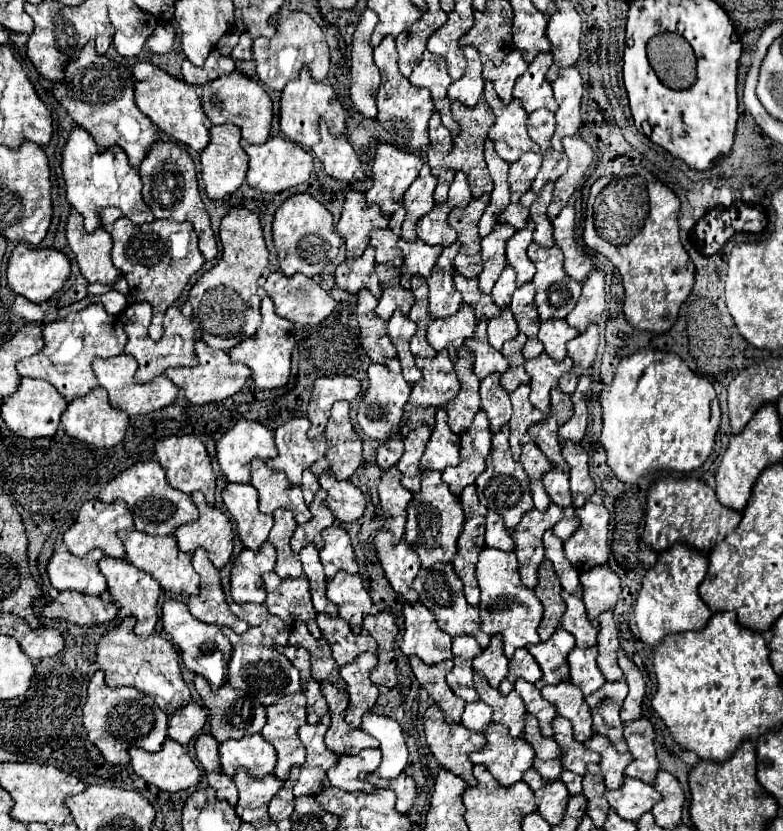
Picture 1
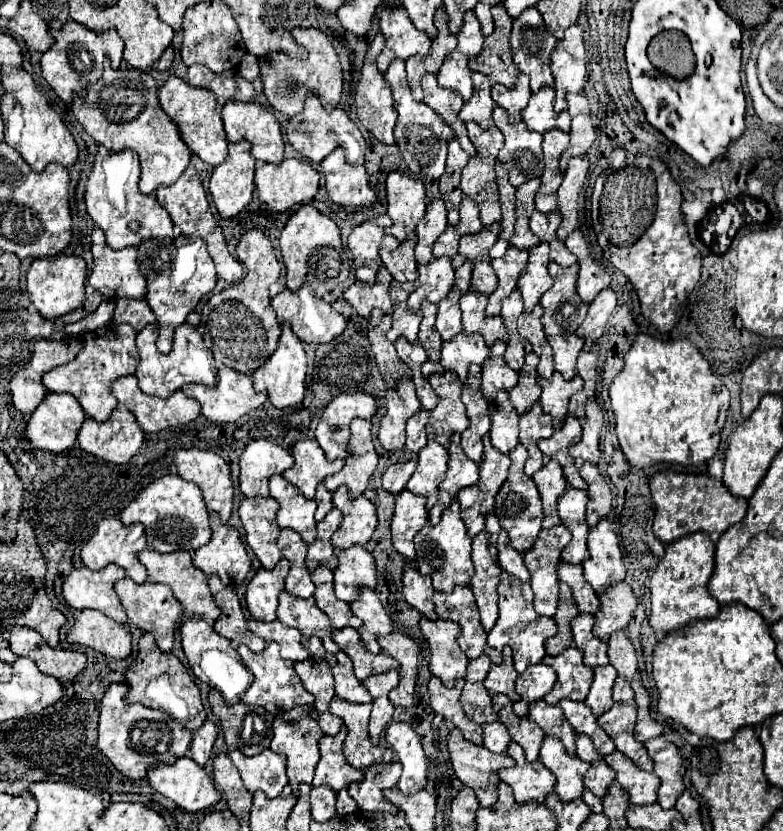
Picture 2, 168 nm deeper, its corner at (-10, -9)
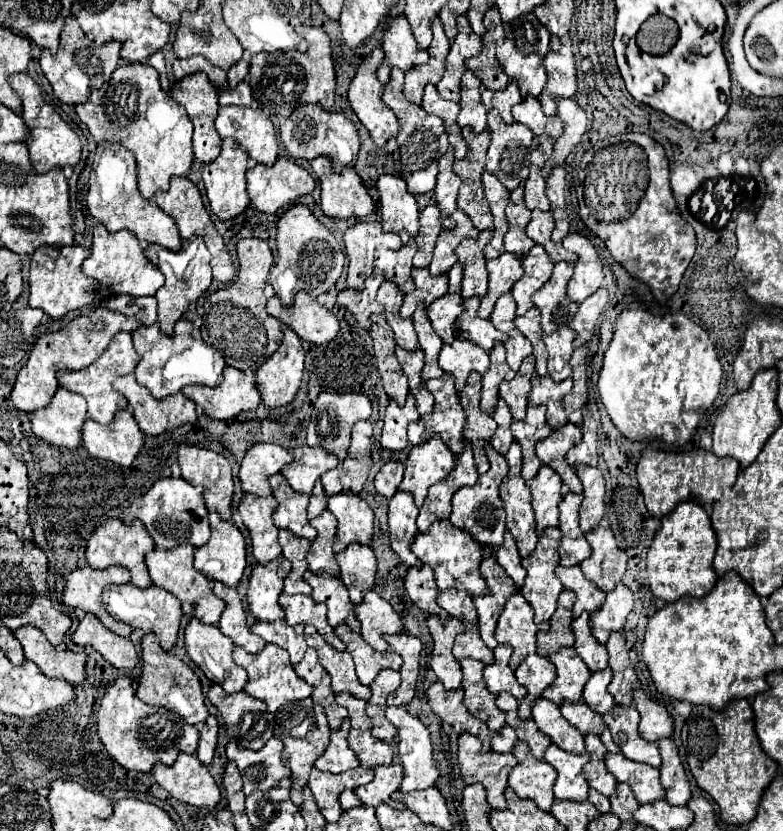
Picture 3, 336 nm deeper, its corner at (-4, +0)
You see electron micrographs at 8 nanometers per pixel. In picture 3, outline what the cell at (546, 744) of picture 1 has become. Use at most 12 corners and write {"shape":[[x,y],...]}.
{"shape":[[552,743],[544,759],[558,773],[560,801],[586,801],[582,767],[588,753],[566,753]]}

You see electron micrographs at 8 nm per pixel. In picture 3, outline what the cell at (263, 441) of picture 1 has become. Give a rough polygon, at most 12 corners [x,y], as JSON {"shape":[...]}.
{"shape":[[254,445],[240,465],[246,493],[268,497],[268,477],[292,463],[280,445]]}

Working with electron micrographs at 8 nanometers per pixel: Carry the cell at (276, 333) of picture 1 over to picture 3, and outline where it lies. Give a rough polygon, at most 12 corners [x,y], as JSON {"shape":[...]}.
{"shape":[[286,329],[256,371],[268,407],[292,403],[304,369],[302,341]]}

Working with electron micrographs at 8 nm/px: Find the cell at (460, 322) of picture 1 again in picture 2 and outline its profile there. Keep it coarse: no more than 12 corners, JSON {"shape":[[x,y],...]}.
{"shape":[[480,334],[442,342],[440,364],[466,382],[468,366],[490,356]]}

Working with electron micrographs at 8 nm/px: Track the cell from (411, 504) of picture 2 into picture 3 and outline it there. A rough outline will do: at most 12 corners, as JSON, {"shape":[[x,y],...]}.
{"shape":[[410,493],[390,499],[390,543],[408,567],[422,567],[410,551],[418,507]]}

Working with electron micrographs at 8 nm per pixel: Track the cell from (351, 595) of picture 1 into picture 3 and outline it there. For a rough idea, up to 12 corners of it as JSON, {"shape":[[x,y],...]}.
{"shape":[[376,591],[356,605],[360,633],[376,651],[402,631],[400,615]]}

